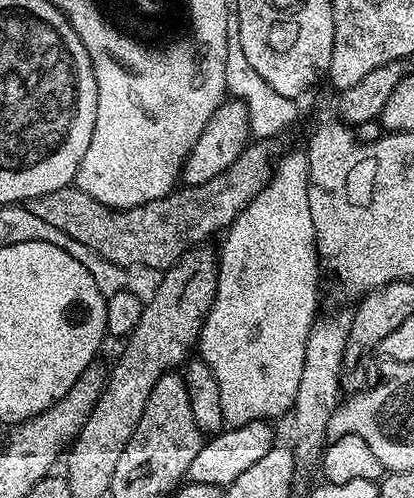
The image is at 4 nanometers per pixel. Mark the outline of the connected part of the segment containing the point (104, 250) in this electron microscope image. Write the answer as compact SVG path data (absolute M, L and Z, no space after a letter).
M274 138L251 141L220 176L212 176L212 180L204 180L204 184L183 185L162 198L127 210L100 204L100 200L88 196L77 184L31 198L28 205L40 220L68 232L72 240L80 240L80 244L92 248L92 252L104 256L104 260L112 260L112 264L165 272L184 252L210 240L217 230L222 232L231 226L242 209L268 185L280 154L276 143Z

